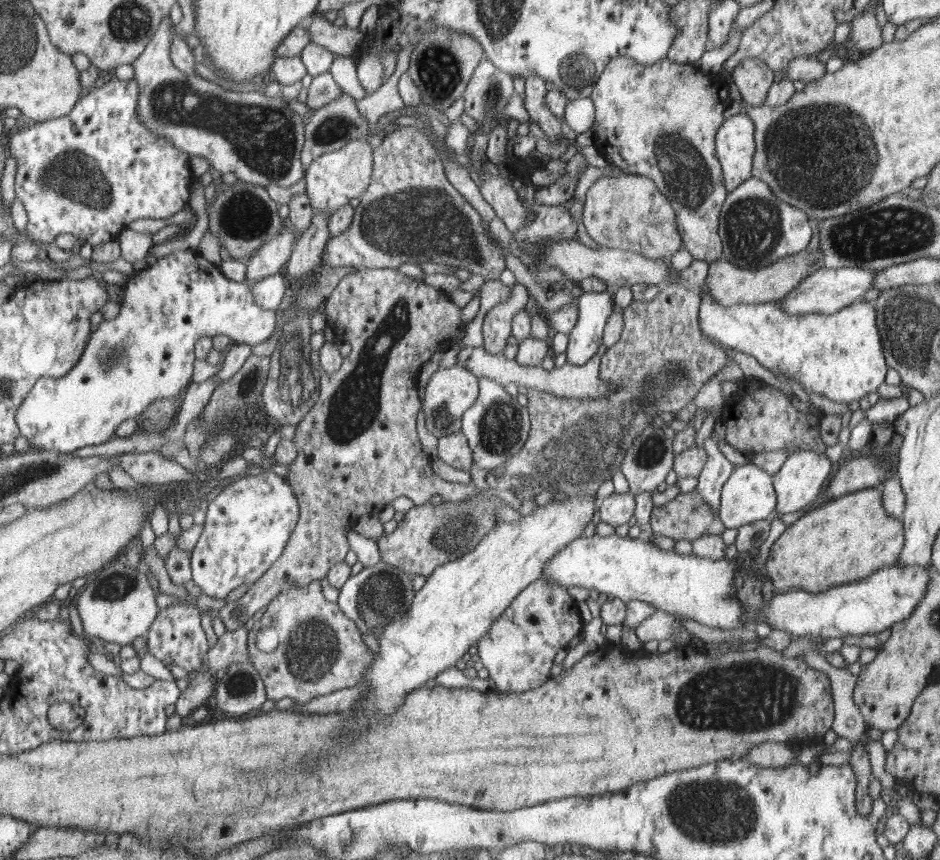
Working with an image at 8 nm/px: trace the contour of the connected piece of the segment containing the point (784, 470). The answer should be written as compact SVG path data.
M796 451L787 456L784 465L774 474L775 488L778 493L778 508L780 514L792 514L810 506L816 499L823 486L827 486L832 472L832 464L825 453L808 451Z

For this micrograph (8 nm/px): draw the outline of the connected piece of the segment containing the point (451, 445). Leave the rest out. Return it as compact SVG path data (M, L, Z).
M460 430L438 439L438 457L443 463L470 472L475 462L475 452L467 436Z

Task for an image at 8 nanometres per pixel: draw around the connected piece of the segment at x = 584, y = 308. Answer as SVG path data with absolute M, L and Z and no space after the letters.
M615 288L603 292L584 293L579 297L579 315L574 328L567 334L566 361L573 366L587 364L602 344L602 333L608 316L614 311Z

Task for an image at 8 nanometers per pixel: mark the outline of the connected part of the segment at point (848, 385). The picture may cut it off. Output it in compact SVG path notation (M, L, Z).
M705 286L701 298L703 303L700 304L700 327L704 329L704 335L708 335L713 342L720 342L731 349L755 357L762 367L775 375L784 375L792 380L798 380L807 393L816 392L834 402L849 405L851 402L860 401L870 393L877 392L879 386L884 383L887 365L880 330L876 326L874 302L856 301L831 315L790 316L788 312L784 312L784 306L779 302L738 304L724 308L714 297L709 296Z

